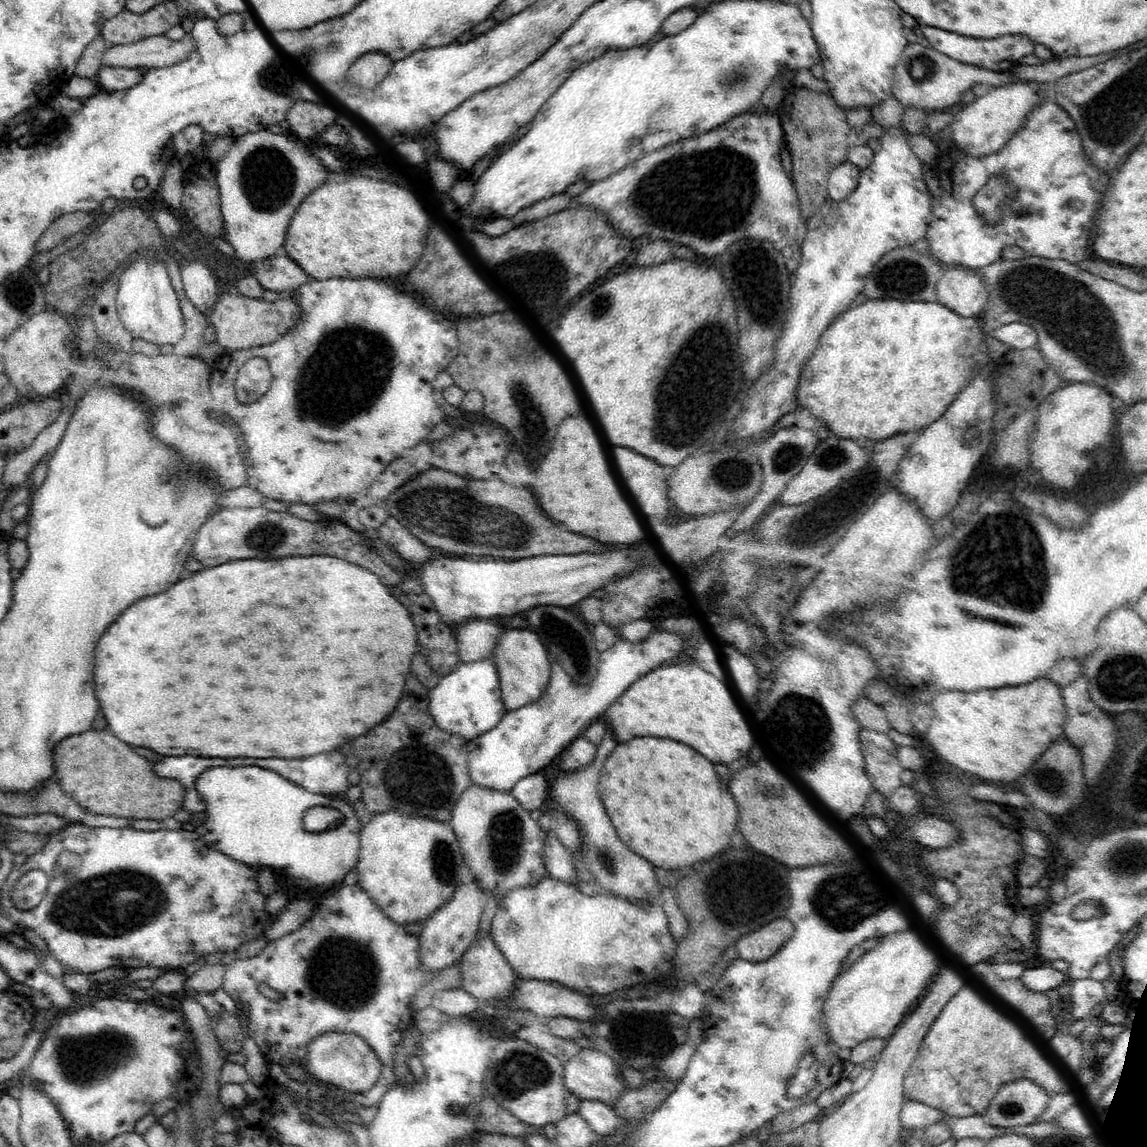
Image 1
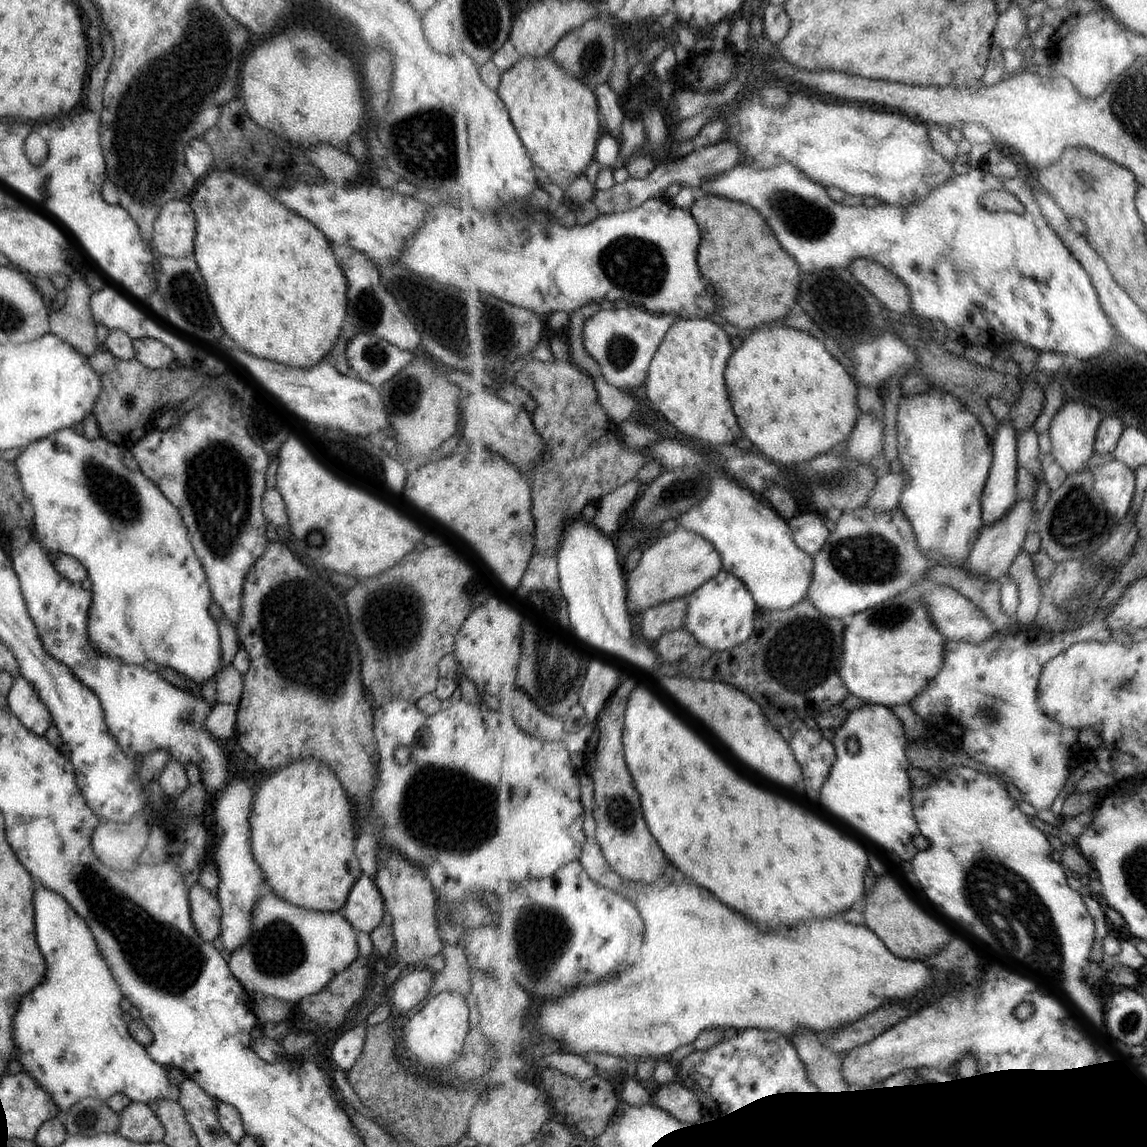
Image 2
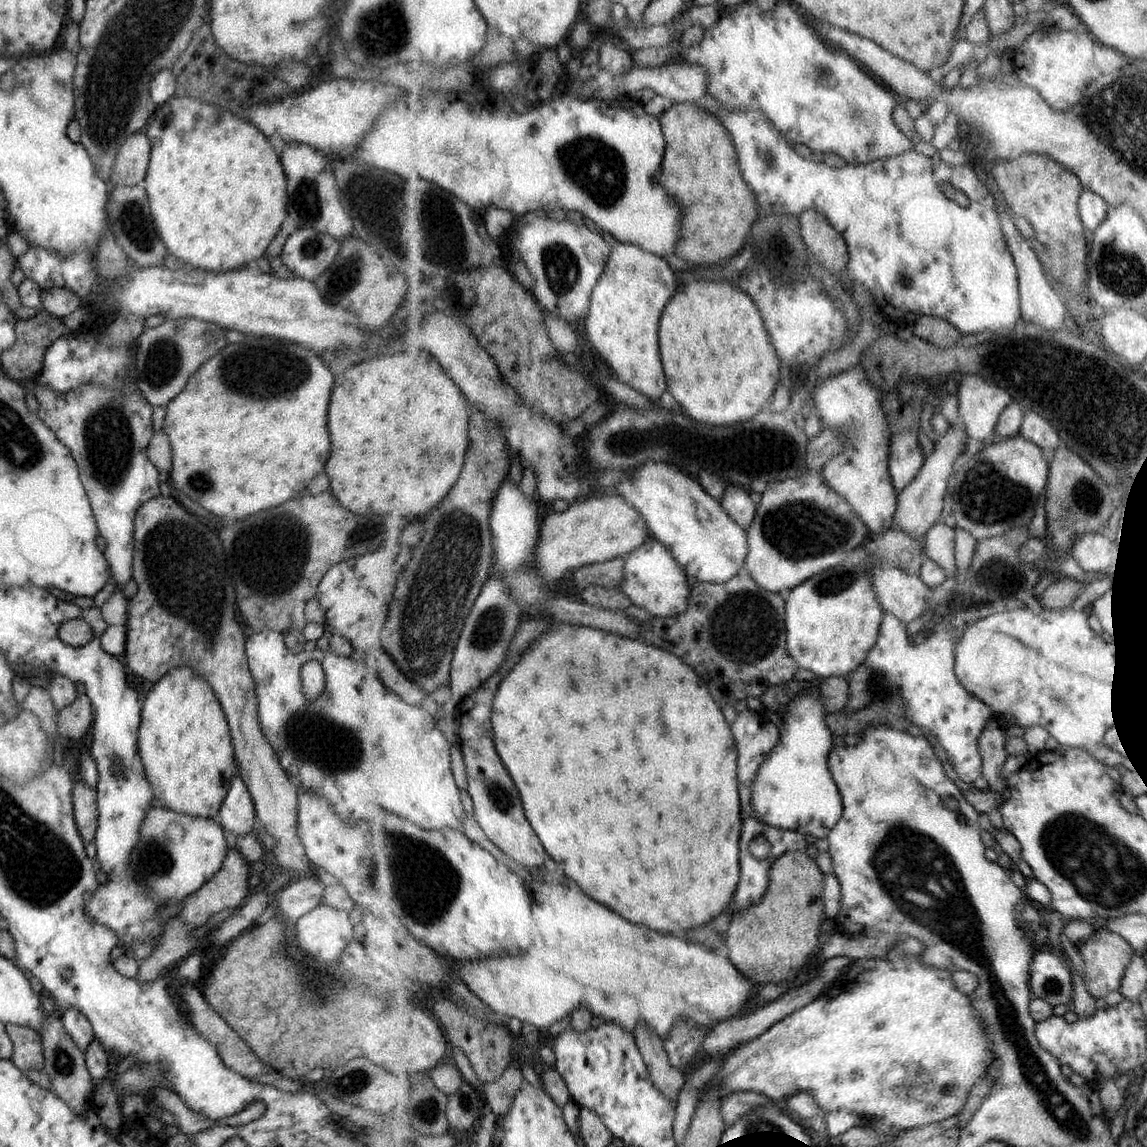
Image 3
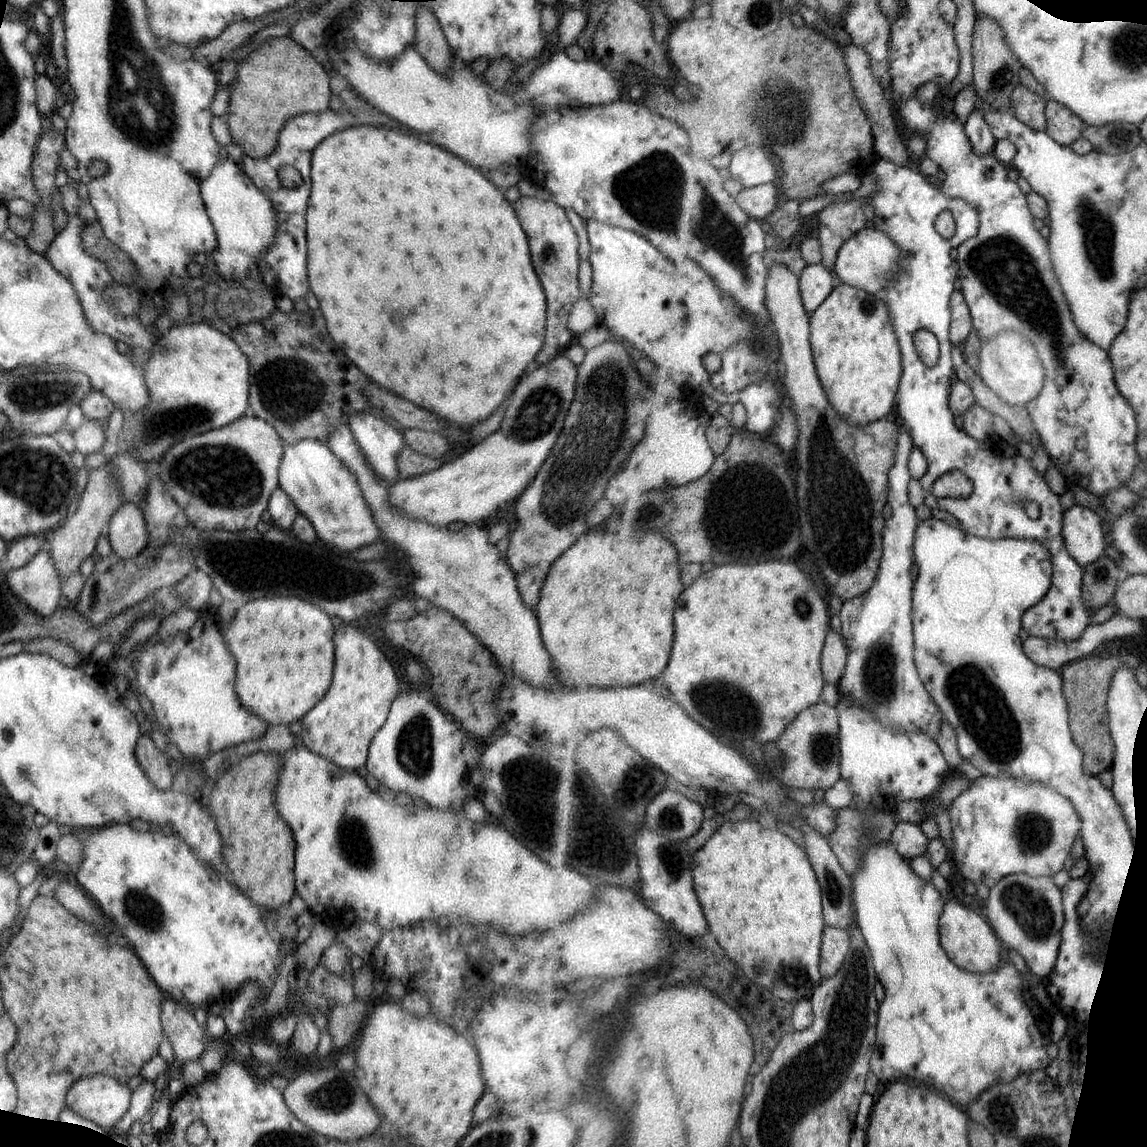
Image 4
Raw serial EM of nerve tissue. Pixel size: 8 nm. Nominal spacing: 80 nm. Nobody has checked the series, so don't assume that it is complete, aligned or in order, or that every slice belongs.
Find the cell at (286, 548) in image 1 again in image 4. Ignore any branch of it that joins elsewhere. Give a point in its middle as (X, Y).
(553, 248)

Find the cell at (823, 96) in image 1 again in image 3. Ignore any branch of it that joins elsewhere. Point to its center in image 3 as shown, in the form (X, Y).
(22, 362)

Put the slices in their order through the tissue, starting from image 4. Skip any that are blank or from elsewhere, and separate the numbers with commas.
4, 3, 2, 1

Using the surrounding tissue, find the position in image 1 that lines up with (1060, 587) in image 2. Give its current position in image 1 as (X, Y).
(451, 1053)

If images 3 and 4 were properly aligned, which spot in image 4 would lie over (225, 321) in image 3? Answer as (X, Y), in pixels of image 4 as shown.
(759, 768)

